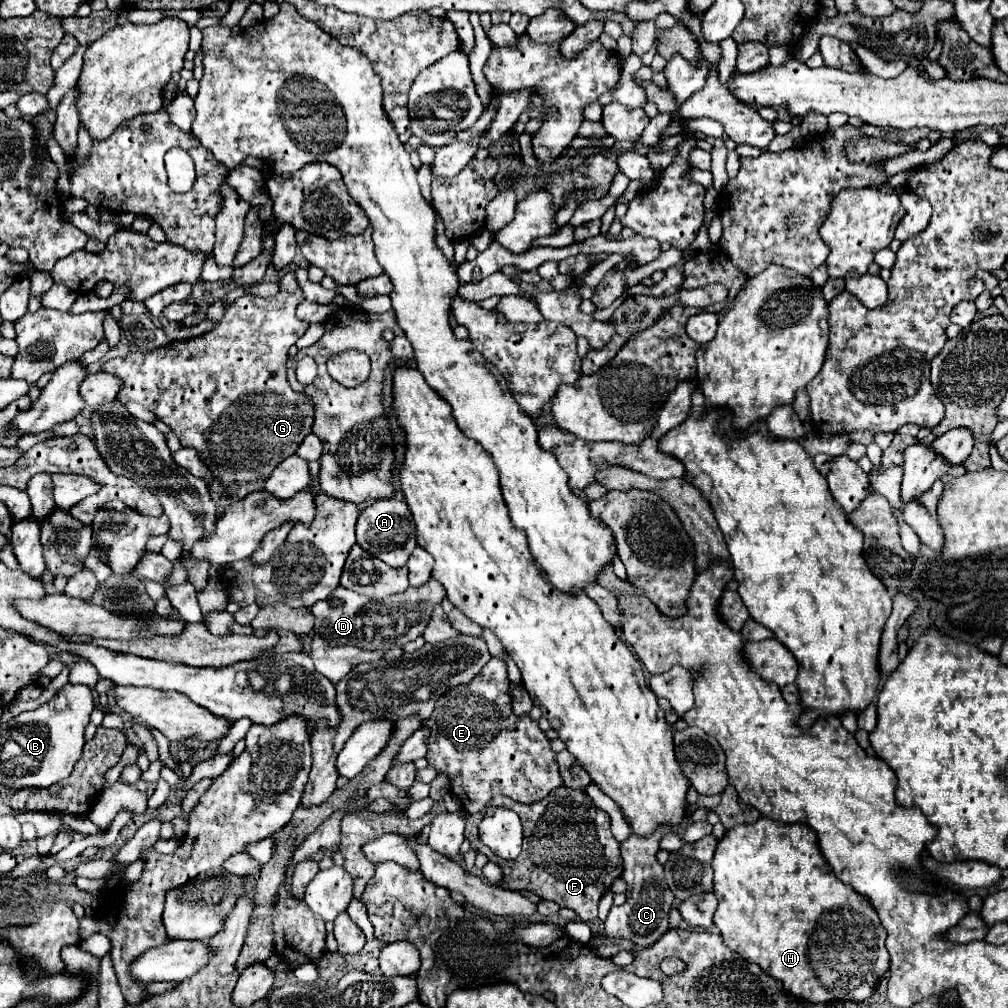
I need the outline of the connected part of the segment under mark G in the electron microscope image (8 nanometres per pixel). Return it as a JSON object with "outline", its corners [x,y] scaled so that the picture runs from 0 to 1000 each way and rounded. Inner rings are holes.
{"outline":[[[291,270],[283,272],[279,278],[277,278],[277,290],[269,296],[261,296],[261,294],[251,294],[251,292],[241,292],[239,296],[235,296],[227,308],[223,310],[221,317],[213,323],[211,329],[207,329],[205,333],[201,333],[201,337],[197,339],[197,335],[188,335],[188,337],[178,337],[178,339],[168,339],[166,343],[162,345],[156,345],[152,349],[130,349],[126,351],[124,355],[112,355],[108,357],[102,367],[104,369],[110,369],[118,375],[124,377],[122,381],[122,389],[118,391],[118,397],[124,401],[124,399],[138,399],[142,401],[146,407],[154,409],[158,417],[162,417],[164,421],[168,421],[174,429],[174,433],[180,437],[182,442],[189,442],[193,444],[201,458],[209,464],[209,472],[211,474],[217,474],[225,480],[225,488],[233,488],[233,492],[245,492],[247,488],[253,488],[253,486],[259,486],[261,484],[261,476],[265,476],[265,472],[269,470],[269,466],[281,458],[285,452],[293,450],[293,444],[301,438],[301,435],[305,431],[309,431],[309,401],[305,401],[305,395],[303,393],[297,393],[295,389],[289,387],[287,379],[285,379],[285,351],[287,351],[287,343],[291,343],[305,327],[305,321],[299,319],[295,313],[293,313],[293,306],[295,302],[301,300],[301,290],[299,286],[295,284],[293,280],[293,274]]]}

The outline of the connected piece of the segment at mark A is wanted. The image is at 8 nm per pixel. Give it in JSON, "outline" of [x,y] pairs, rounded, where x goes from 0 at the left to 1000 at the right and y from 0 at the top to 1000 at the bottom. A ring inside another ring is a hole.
{"outline":[[[386,494],[368,498],[354,516],[354,540],[362,544],[366,550],[378,554],[386,562],[402,562],[410,544],[414,542],[412,536],[412,518],[408,516],[408,506],[404,498]]]}

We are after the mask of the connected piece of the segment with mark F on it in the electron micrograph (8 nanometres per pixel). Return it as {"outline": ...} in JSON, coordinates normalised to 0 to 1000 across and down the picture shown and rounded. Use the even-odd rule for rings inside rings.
{"outline":[[[555,780],[545,790],[539,794],[533,794],[529,798],[515,798],[507,796],[507,802],[515,808],[521,823],[521,839],[519,845],[515,847],[513,853],[497,853],[493,851],[485,841],[475,841],[477,847],[481,847],[485,853],[493,855],[499,863],[499,873],[497,881],[503,883],[529,883],[535,887],[539,893],[549,893],[557,901],[566,901],[572,905],[572,909],[578,915],[590,913],[592,911],[592,897],[596,889],[606,881],[608,873],[618,867],[618,851],[614,843],[614,835],[606,827],[606,813],[604,808],[598,806],[596,802],[588,800],[584,788],[574,782],[563,782]]]}

